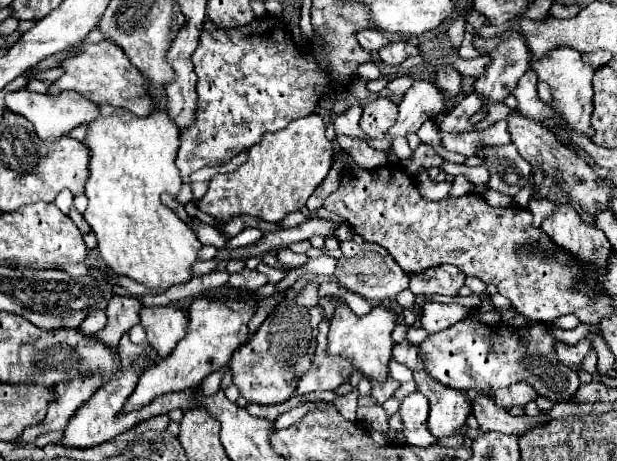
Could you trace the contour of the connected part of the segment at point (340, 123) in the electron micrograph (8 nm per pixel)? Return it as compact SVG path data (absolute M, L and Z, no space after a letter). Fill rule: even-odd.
M355 104L351 106L334 121L335 132L343 132L343 134L353 137L353 139L371 141L359 126L362 113L363 108L360 105Z

